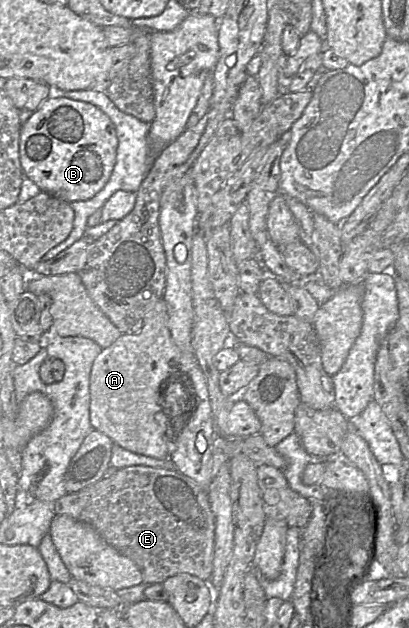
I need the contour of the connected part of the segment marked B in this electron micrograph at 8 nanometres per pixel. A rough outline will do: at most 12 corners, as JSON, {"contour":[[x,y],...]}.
{"contour":[[48,97],[22,126],[24,175],[84,201],[108,182],[115,126]]}

